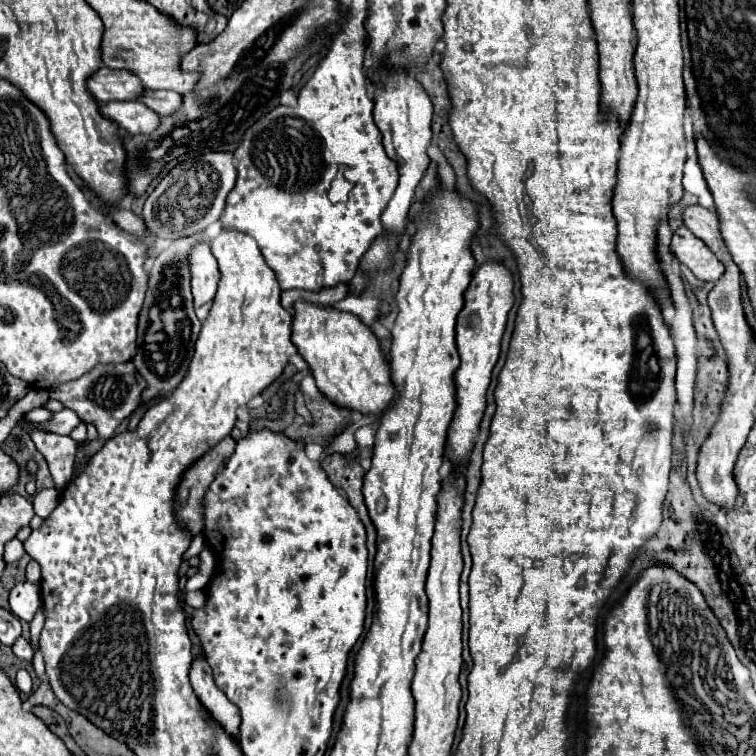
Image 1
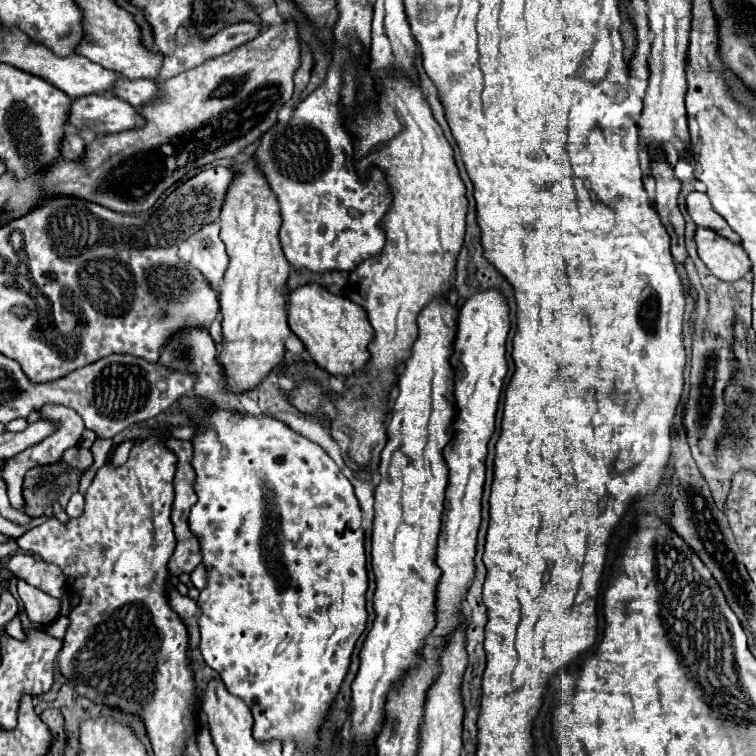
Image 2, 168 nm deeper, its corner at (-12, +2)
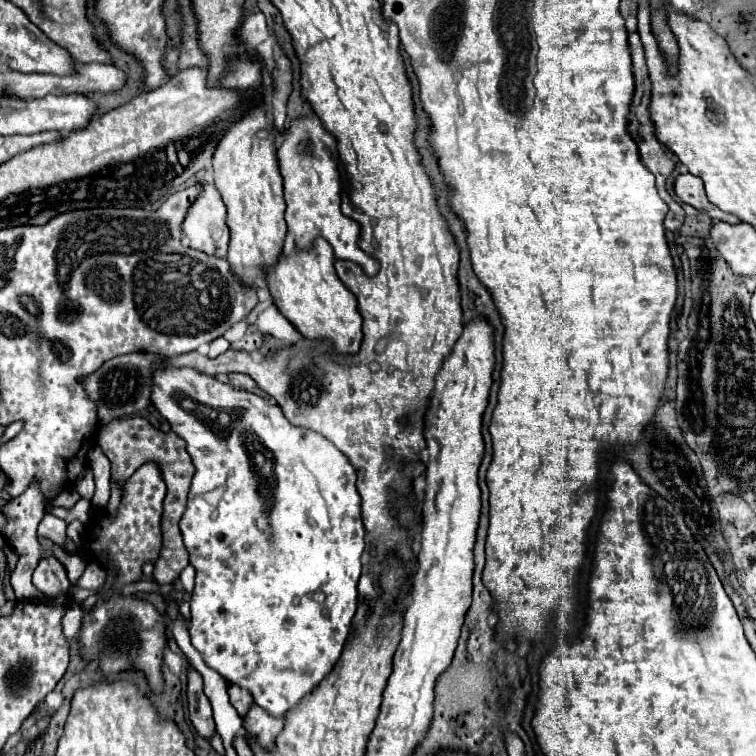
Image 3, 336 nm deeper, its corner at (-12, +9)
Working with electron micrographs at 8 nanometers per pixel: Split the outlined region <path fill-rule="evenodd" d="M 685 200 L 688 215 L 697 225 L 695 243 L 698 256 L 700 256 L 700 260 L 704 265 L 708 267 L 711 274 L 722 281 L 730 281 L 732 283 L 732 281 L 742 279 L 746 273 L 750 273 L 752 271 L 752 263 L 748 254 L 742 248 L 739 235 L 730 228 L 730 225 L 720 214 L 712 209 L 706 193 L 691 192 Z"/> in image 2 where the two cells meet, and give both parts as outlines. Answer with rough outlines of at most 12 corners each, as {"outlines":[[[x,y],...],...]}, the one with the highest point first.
{"outlines":[[[706,193],[685,200],[697,227],[710,228],[741,244],[739,235],[712,209]],[[697,227],[700,260],[722,281],[752,271],[742,245]]]}

